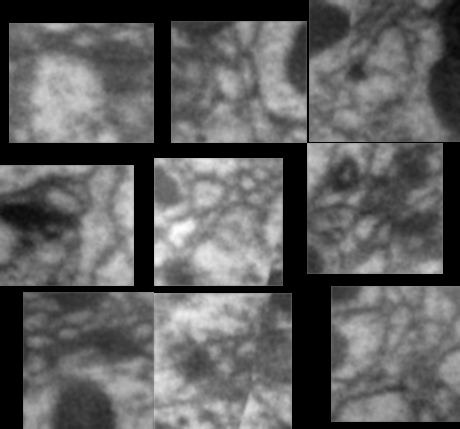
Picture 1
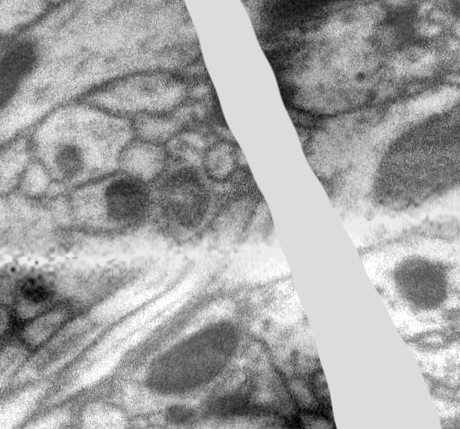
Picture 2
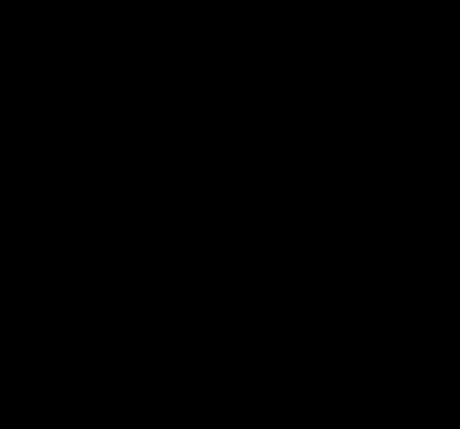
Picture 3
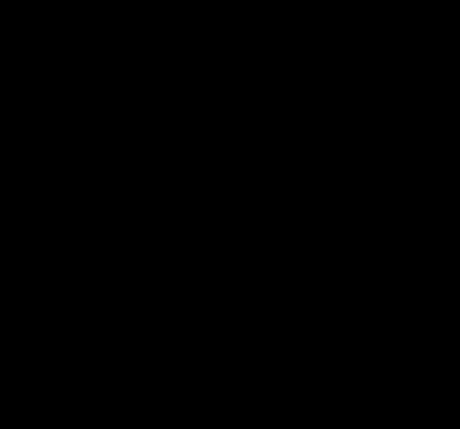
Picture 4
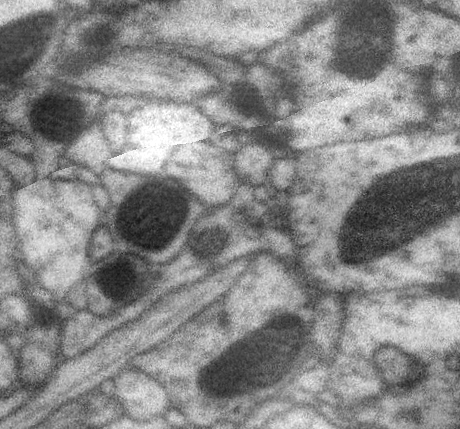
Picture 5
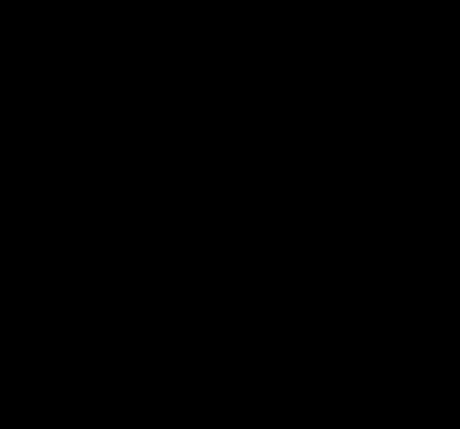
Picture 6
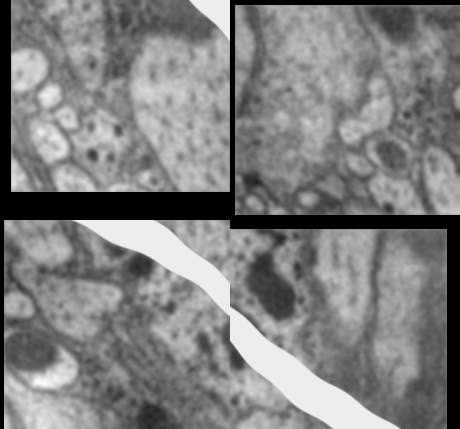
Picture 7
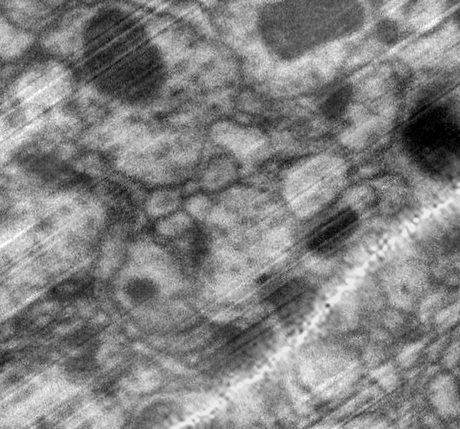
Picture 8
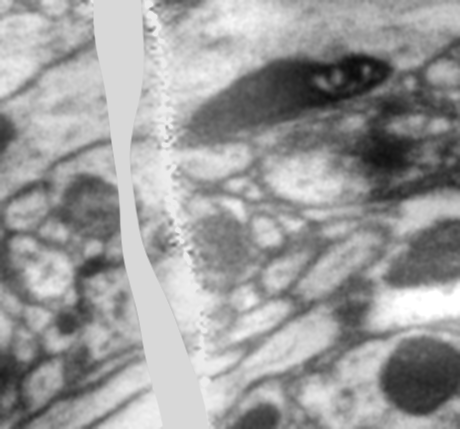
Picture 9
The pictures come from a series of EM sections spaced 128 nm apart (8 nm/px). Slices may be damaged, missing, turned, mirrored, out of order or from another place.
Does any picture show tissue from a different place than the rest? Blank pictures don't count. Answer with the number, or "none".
7

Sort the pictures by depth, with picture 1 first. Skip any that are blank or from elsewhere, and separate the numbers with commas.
1, 8, 5, 2, 9

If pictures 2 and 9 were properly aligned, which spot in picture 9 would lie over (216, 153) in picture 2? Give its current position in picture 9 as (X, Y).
(261, 218)

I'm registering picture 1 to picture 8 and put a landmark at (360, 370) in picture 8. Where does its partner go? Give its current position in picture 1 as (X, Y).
(380, 349)

